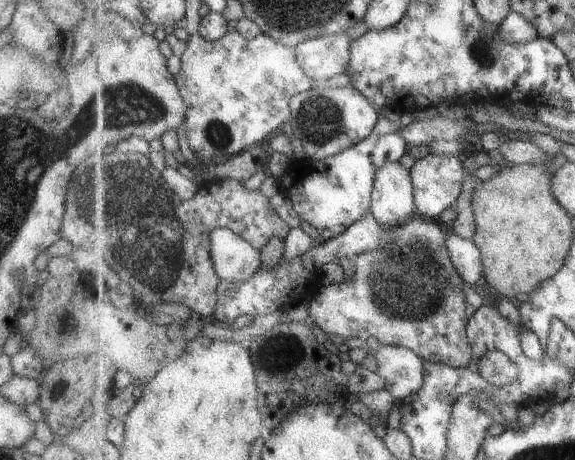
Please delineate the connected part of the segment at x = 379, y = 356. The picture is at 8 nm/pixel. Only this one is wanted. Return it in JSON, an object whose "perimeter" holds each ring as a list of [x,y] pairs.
{"perimeter":[[[380,345],[375,352],[377,372],[386,380],[386,388],[393,392],[397,402],[416,393],[426,382],[424,358],[414,350],[397,345]]]}

